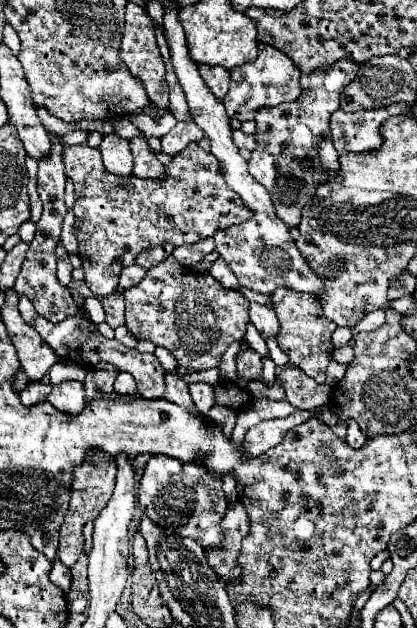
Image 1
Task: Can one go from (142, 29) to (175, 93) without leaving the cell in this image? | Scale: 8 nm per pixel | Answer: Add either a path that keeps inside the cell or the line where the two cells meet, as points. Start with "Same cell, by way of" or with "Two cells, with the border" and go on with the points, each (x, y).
Two cells, with the border (154, 24), (157, 46), (159, 47), (166, 68), (166, 82), (168, 84), (169, 89), (168, 108)

